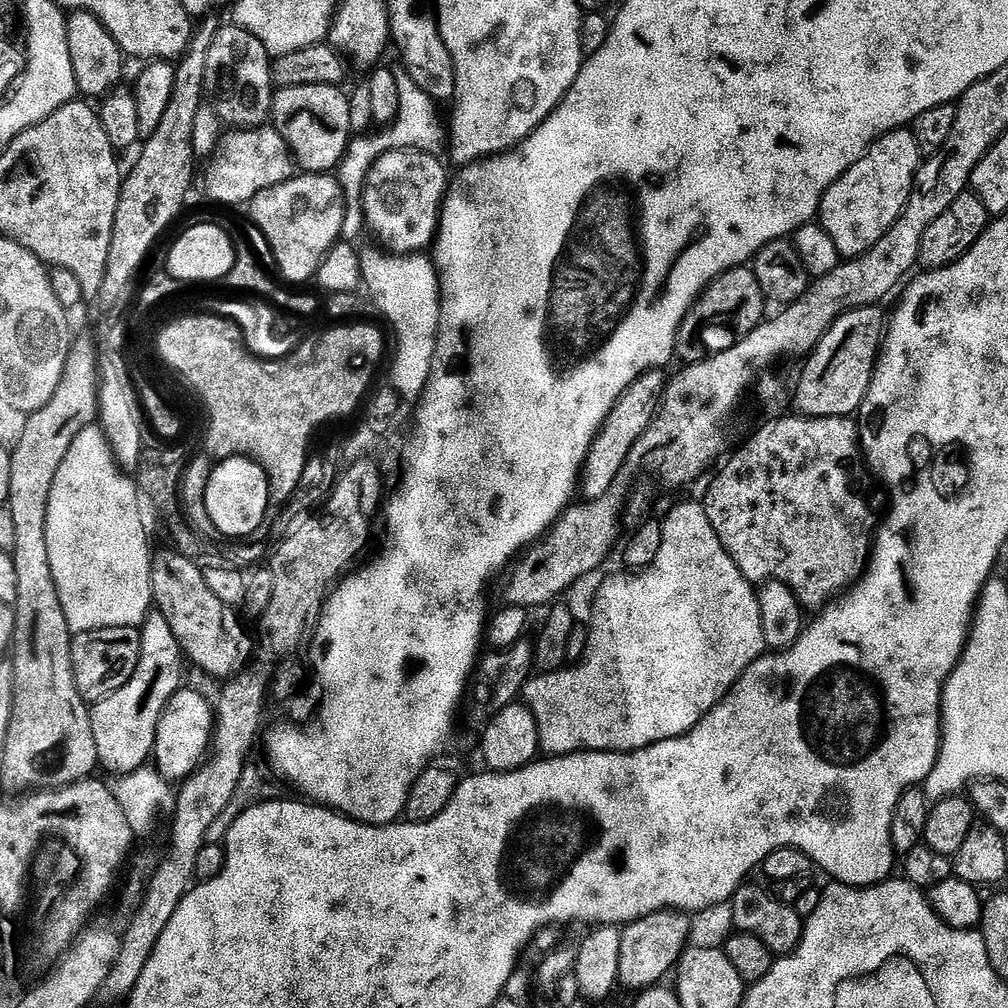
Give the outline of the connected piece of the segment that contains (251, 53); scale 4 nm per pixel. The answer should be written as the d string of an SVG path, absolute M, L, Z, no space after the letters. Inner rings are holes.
M239 26L224 28L208 44L208 70L207 75L216 83L220 91L220 102L215 105L218 114L225 125L233 129L259 128L269 123L272 116L272 98L274 85L272 83L272 61L273 57L268 55L266 46L258 38L254 38L252 32Z

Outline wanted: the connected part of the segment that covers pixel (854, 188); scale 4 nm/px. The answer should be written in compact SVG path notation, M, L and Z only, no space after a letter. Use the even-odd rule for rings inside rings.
M910 130L887 132L868 149L857 164L850 166L850 170L830 186L830 190L826 190L820 200L818 223L826 230L826 234L830 234L830 238L834 238L834 246L838 246L841 257L851 258L866 254L885 236L890 226L898 222L908 206L912 188L916 185L916 173L921 167L922 157L918 142L914 142L914 134Z

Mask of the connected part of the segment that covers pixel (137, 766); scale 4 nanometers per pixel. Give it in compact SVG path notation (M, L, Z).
M158 610L153 611L142 625L142 650L138 670L134 670L134 678L130 678L130 682L126 682L122 690L110 694L105 700L99 700L90 708L90 726L94 730L96 758L101 769L105 768L106 771L113 772L114 777L121 778L143 769L153 759L156 731L162 723L165 708L171 705L172 696L181 691L180 675L184 672L184 664L186 665L186 660L180 651L178 638L174 638L170 630L170 622L166 622L166 618Z

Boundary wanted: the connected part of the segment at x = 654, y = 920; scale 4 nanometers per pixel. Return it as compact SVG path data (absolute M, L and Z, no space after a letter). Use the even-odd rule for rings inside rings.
M669 910L657 912L654 916L644 916L627 925L620 933L618 950L619 987L629 988L633 994L657 987L664 975L671 973L680 962L680 956L689 947L688 935L691 919L685 913Z

